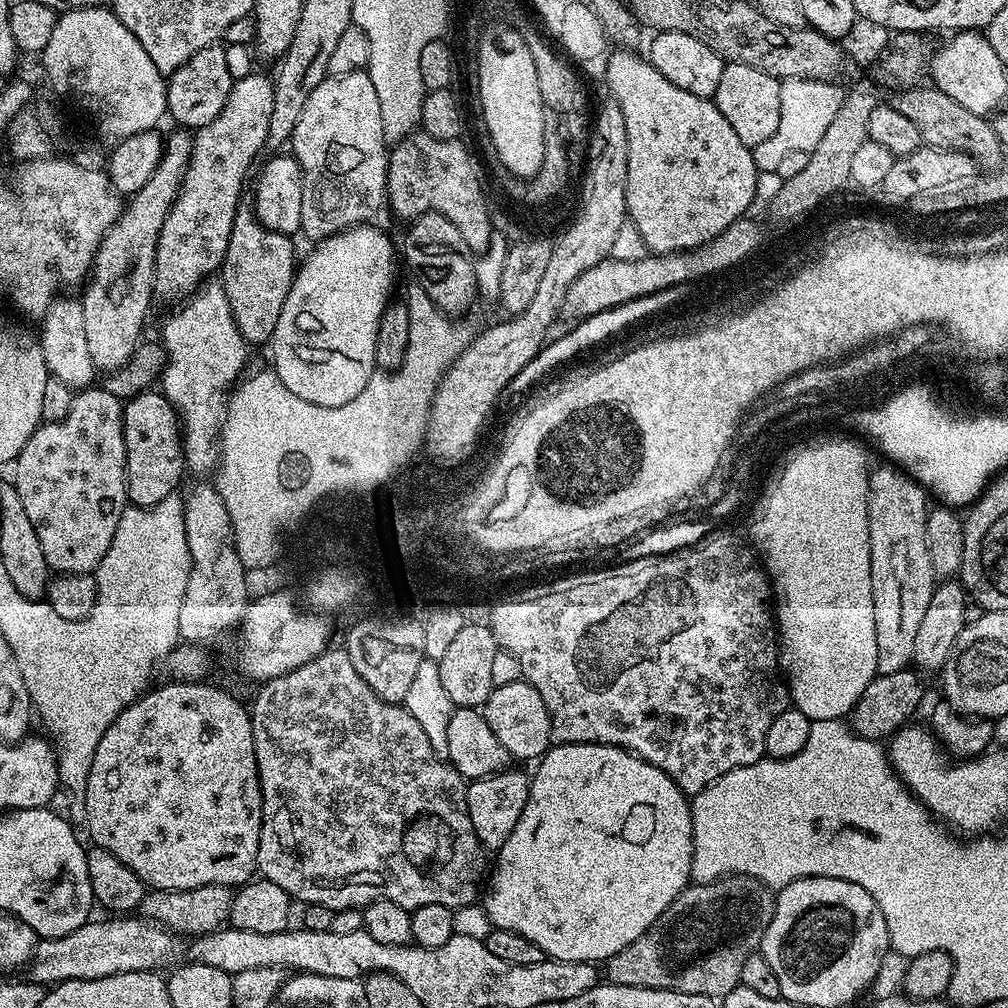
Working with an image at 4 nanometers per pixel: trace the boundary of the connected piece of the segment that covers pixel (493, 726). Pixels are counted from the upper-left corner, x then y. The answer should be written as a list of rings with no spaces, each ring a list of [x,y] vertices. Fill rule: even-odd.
[[[521,678],[506,686],[493,688],[490,698],[482,705],[482,711],[490,730],[494,730],[498,742],[506,746],[513,761],[539,761],[553,743],[550,714],[546,710],[546,702],[542,702],[542,694],[534,690],[528,681]]]

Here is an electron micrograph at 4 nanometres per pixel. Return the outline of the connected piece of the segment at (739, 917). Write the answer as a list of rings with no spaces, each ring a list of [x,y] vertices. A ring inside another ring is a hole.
[[[724,876],[709,884],[689,883],[666,906],[664,913],[630,946],[611,956],[603,965],[607,983],[618,986],[638,986],[654,990],[674,990],[682,994],[702,994],[709,998],[723,998],[740,984],[742,962],[760,947],[766,926],[776,909],[773,889],[753,876]]]

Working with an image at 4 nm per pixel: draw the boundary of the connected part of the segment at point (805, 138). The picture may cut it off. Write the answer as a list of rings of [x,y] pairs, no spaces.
[[[786,80],[780,85],[780,121],[778,130],[774,130],[772,137],[766,142],[762,142],[756,148],[752,149],[752,157],[756,163],[757,169],[761,173],[769,172],[775,174],[778,170],[778,162],[782,162],[785,154],[794,154],[795,152],[807,152],[811,154],[821,142],[822,136],[826,134],[830,124],[834,122],[835,115],[843,106],[846,97],[845,89],[839,88],[839,83],[826,80]]]

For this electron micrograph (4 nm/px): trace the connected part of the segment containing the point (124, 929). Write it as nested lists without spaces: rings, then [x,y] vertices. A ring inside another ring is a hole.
[[[132,914],[108,918],[112,920],[96,919],[89,919],[87,924],[62,938],[40,940],[26,965],[27,979],[34,984],[55,986],[63,980],[93,980],[127,972],[151,972],[176,952],[177,937],[150,920]]]

